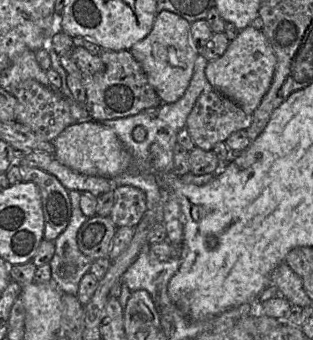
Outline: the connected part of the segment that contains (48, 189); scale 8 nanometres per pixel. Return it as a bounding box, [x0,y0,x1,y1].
[19,164,71,241]

